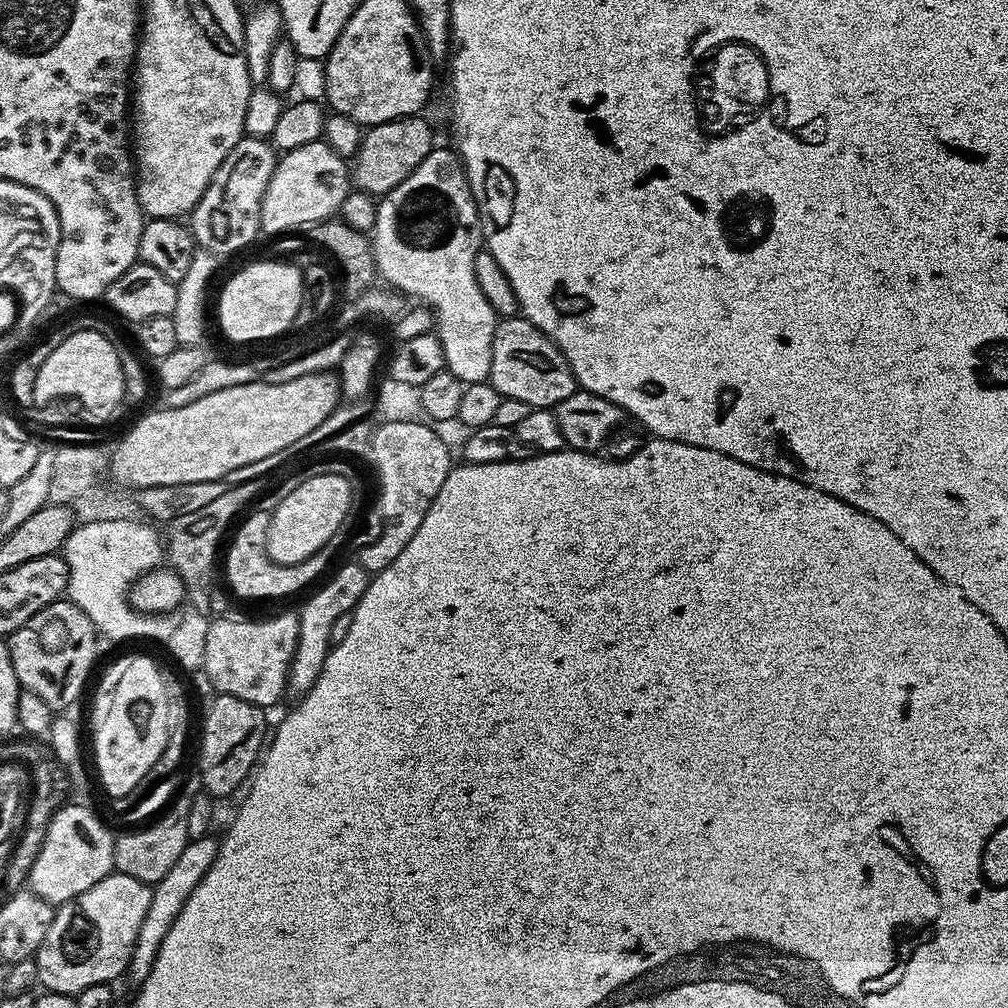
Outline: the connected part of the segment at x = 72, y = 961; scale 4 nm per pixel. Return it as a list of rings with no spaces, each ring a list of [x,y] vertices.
[[[116,872],[102,878],[85,893],[59,905],[55,909],[55,916],[46,932],[45,940],[34,957],[36,976],[40,979],[41,989],[75,998],[88,986],[111,985],[119,976],[123,977],[128,971],[132,951],[137,948],[138,932],[142,930],[151,901],[152,888],[149,885],[138,882],[138,878],[130,878],[126,874]]]

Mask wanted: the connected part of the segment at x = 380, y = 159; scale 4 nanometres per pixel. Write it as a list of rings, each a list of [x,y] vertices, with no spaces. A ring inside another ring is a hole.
[[[423,115],[403,116],[401,120],[391,120],[381,124],[373,124],[361,139],[360,149],[350,160],[350,180],[359,191],[379,198],[384,193],[394,190],[408,177],[424,159],[431,154],[432,128],[424,121]]]

